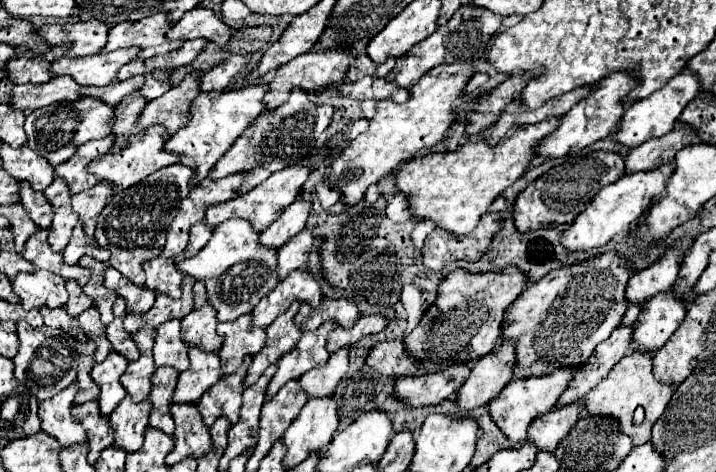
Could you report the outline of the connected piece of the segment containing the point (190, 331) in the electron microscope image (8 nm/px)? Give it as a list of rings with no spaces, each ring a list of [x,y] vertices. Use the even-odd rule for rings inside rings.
[[[201,284],[193,286],[193,312],[181,320],[181,338],[187,346],[201,348],[205,352],[215,352],[221,348],[223,340],[215,332],[217,316],[209,304],[205,304],[205,288]]]

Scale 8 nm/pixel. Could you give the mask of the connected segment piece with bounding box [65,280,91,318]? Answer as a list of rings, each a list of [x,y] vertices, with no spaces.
[[[69,280],[65,288],[67,288],[67,292],[69,292],[69,302],[67,302],[67,306],[65,306],[65,310],[69,312],[69,316],[77,318],[83,310],[91,308],[91,304],[89,304],[89,296],[85,296],[83,290],[77,288],[77,284],[73,284],[73,282]]]

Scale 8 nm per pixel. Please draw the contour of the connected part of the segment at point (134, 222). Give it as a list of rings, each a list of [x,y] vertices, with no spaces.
[[[183,164],[161,168],[153,172],[153,176],[147,176],[141,184],[135,184],[133,188],[115,194],[97,216],[95,242],[101,248],[111,250],[109,264],[133,284],[141,286],[145,282],[145,272],[141,264],[161,254],[167,228],[173,216],[177,216],[177,204],[189,194],[191,176],[193,170]]]

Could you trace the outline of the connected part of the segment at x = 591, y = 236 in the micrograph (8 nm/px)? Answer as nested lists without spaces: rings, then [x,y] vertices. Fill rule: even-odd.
[[[665,164],[653,172],[639,172],[631,176],[621,176],[617,182],[605,186],[597,192],[597,196],[589,202],[589,206],[573,220],[573,224],[563,232],[561,244],[567,252],[587,252],[593,248],[605,246],[615,236],[625,236],[631,228],[631,222],[635,222],[639,216],[643,216],[649,210],[649,204],[661,188],[665,188],[665,180],[669,180],[669,172],[673,170],[673,164]]]

